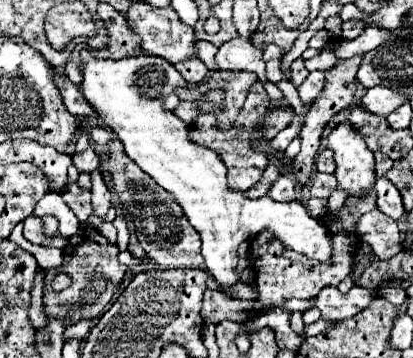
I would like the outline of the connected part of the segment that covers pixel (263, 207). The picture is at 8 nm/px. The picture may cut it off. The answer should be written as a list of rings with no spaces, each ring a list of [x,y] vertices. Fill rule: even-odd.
[[[83,49],[79,55],[79,69],[83,75],[79,89],[87,103],[119,137],[125,153],[181,205],[189,223],[201,235],[201,253],[205,257],[207,271],[221,283],[223,291],[239,281],[235,275],[239,245],[255,239],[255,235],[263,229],[275,233],[285,247],[303,253],[309,259],[327,261],[331,257],[327,227],[313,219],[299,201],[277,203],[269,195],[249,199],[243,191],[227,187],[227,167],[219,155],[205,145],[193,143],[189,139],[189,125],[175,113],[165,111],[165,95],[173,93],[175,87],[187,85],[167,59],[149,53],[127,55],[123,59],[97,59],[89,49]]]

